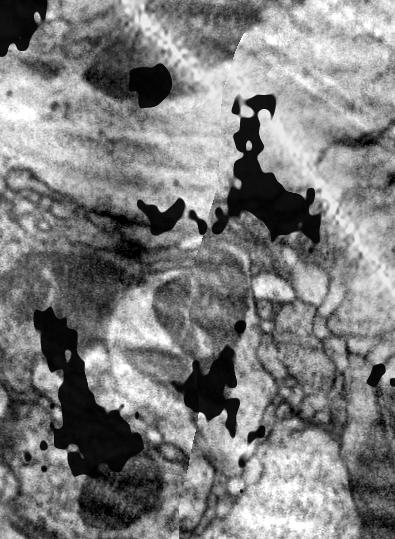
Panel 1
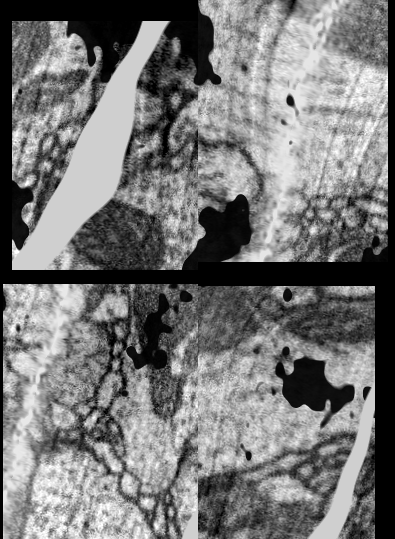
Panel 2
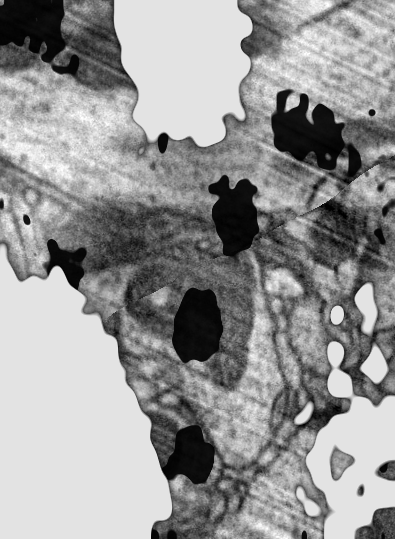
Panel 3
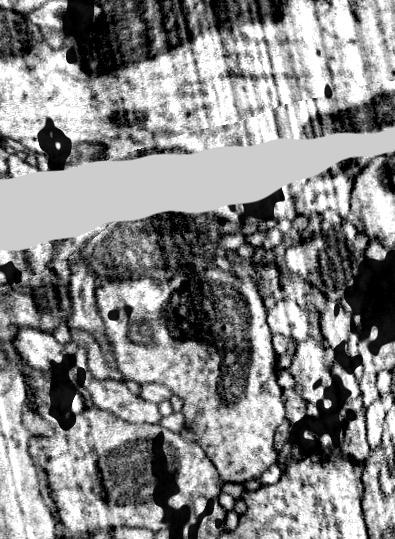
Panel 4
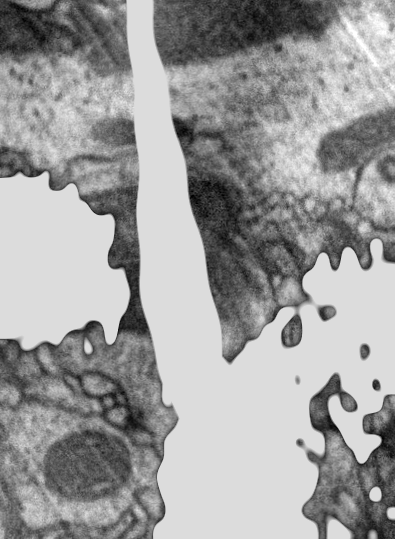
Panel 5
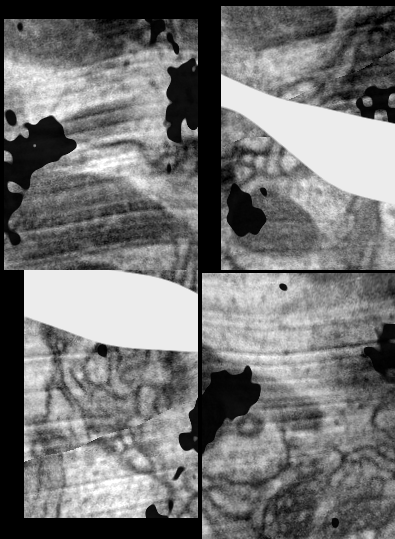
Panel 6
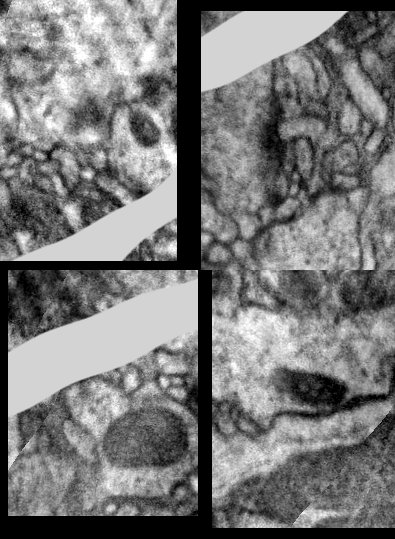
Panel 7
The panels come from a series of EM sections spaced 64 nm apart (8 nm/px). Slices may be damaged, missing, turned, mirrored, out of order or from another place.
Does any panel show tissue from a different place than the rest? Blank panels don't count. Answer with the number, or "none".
none

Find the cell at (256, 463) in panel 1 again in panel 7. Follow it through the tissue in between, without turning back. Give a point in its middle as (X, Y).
(286, 209)

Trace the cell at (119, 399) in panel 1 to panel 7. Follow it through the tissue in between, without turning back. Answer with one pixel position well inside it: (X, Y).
(175, 364)

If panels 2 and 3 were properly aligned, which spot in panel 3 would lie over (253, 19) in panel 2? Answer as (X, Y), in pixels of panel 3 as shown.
(280, 64)

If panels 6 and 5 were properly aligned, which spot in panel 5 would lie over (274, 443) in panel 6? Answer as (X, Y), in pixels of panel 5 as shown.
(366, 186)

